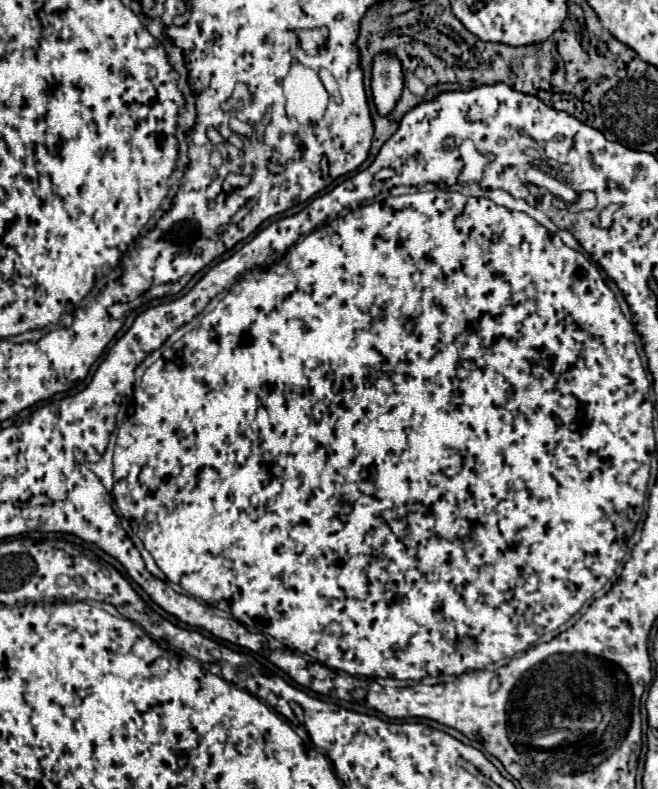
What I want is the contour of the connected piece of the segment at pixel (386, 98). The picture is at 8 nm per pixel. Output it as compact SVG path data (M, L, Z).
M378 54L372 66L372 96L380 114L388 114L400 98L404 74L400 60L390 54Z

